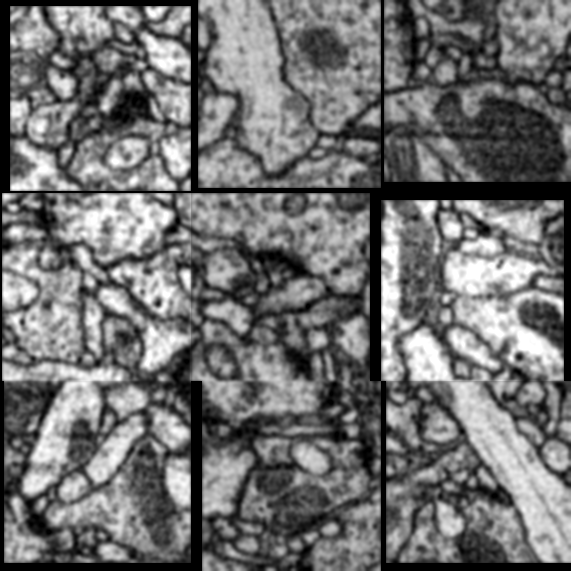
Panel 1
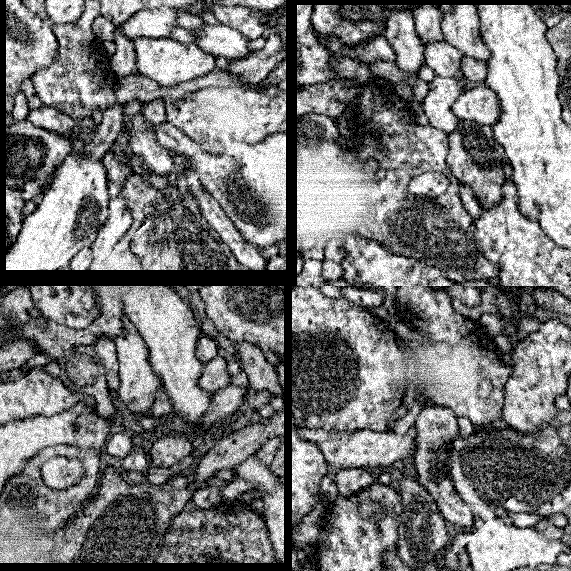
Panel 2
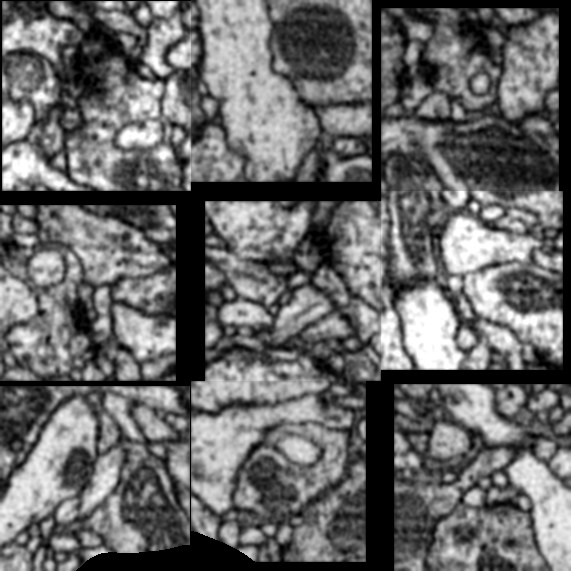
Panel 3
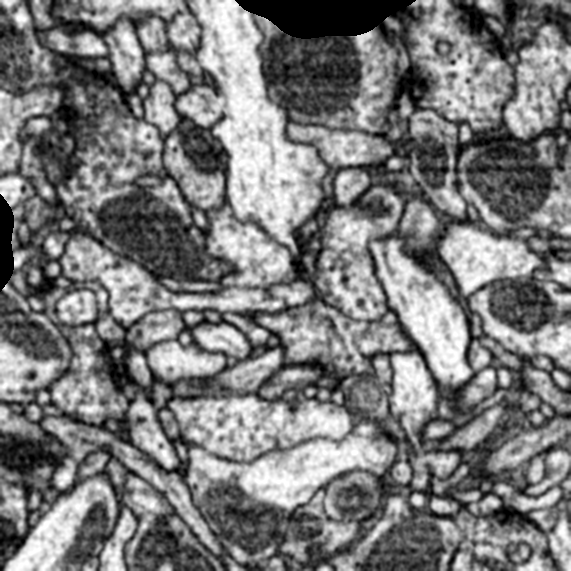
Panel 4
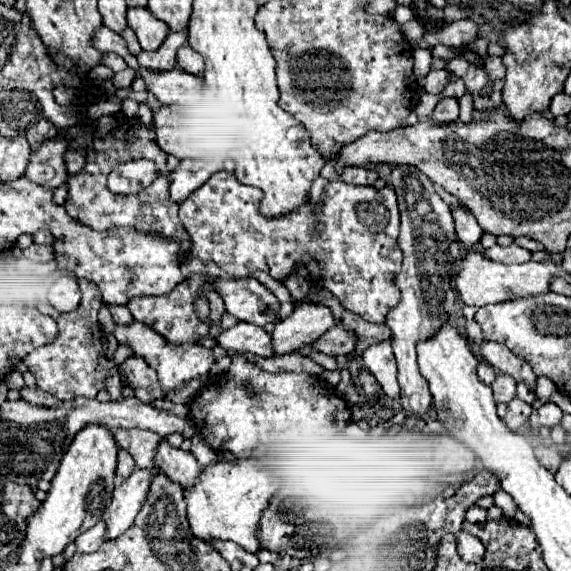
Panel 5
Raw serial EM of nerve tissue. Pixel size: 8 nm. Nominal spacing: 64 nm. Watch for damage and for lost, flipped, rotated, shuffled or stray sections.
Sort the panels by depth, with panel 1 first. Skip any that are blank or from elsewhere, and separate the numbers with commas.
1, 5, 3, 2, 4

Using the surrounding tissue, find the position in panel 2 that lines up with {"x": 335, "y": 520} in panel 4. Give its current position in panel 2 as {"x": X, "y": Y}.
{"x": 52, "y": 494}

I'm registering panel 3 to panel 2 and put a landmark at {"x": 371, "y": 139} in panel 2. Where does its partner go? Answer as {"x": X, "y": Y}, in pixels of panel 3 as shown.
{"x": 89, "y": 85}

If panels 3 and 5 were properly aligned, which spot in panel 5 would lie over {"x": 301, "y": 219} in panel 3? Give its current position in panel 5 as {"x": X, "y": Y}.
{"x": 289, "y": 239}

